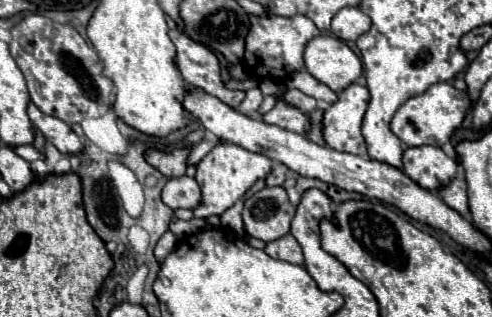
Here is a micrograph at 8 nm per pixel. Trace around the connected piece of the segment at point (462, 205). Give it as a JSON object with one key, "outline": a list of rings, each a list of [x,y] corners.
{"outline":[[[457,175],[453,179],[453,183],[447,183],[447,185],[439,187],[437,193],[457,213],[461,213],[461,215],[467,215],[469,213],[469,205],[467,205],[467,185],[465,185],[465,179],[461,175]]]}

